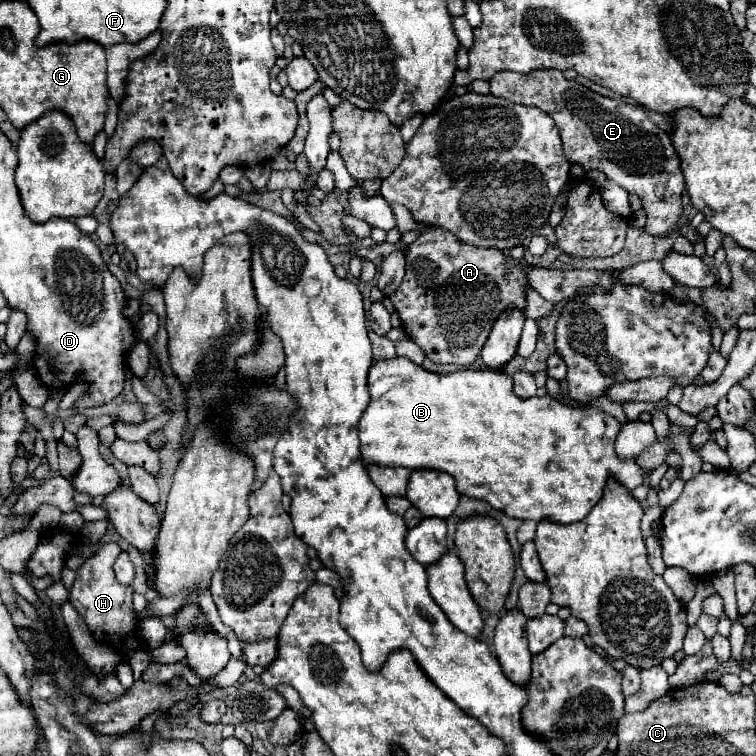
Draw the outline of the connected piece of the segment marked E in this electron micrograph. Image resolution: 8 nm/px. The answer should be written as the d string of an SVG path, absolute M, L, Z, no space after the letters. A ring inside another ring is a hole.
M534 70L528 76L498 72L498 76L490 80L490 94L546 112L560 130L568 162L582 164L586 170L598 168L608 180L642 198L650 234L662 236L676 224L682 214L680 196L684 192L680 160L670 136L648 118L642 106L594 94L576 80L566 80L558 70Z

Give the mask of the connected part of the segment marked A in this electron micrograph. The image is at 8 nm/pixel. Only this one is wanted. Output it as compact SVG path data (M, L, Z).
M432 228L420 234L406 250L406 276L400 288L390 296L396 312L400 314L402 328L406 334L424 350L424 354L436 364L472 364L490 330L494 320L502 310L508 306L524 308L524 294L522 288L528 284L524 276L526 262L524 260L510 260L506 262L504 252L496 248L478 248L460 242L452 232L442 228Z

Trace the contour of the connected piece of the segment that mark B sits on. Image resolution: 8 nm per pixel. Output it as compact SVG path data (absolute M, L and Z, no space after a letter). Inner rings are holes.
M390 358L390 360L378 360L370 366L368 372L368 386L372 390L372 400L366 408L366 412L362 414L362 422L358 424L360 430L360 438L362 438L362 446L360 446L360 454L362 454L362 464L370 466L370 464L382 464L382 466L404 466L408 470L424 470L424 468L432 468L432 470L442 470L448 472L450 476L454 476L456 480L456 488L460 494L466 494L470 498L478 498L488 502L492 508L504 512L510 518L518 518L518 520L554 520L560 524L572 524L582 520L592 508L594 504L602 498L602 490L606 486L606 476L612 474L616 476L618 482L622 482L624 486L628 486L630 490L634 490L636 486L640 486L644 482L644 472L636 468L634 462L622 462L616 452L614 452L614 440L620 432L620 422L596 408L568 408L564 404L560 404L558 400L554 400L552 396L534 396L534 398L520 398L514 394L512 390L512 378L508 374L504 374L502 370L474 370L474 368L466 368L466 370L458 370L458 372L450 372L450 374L436 374L436 372L428 372L424 370L420 364L414 364L408 358Z

